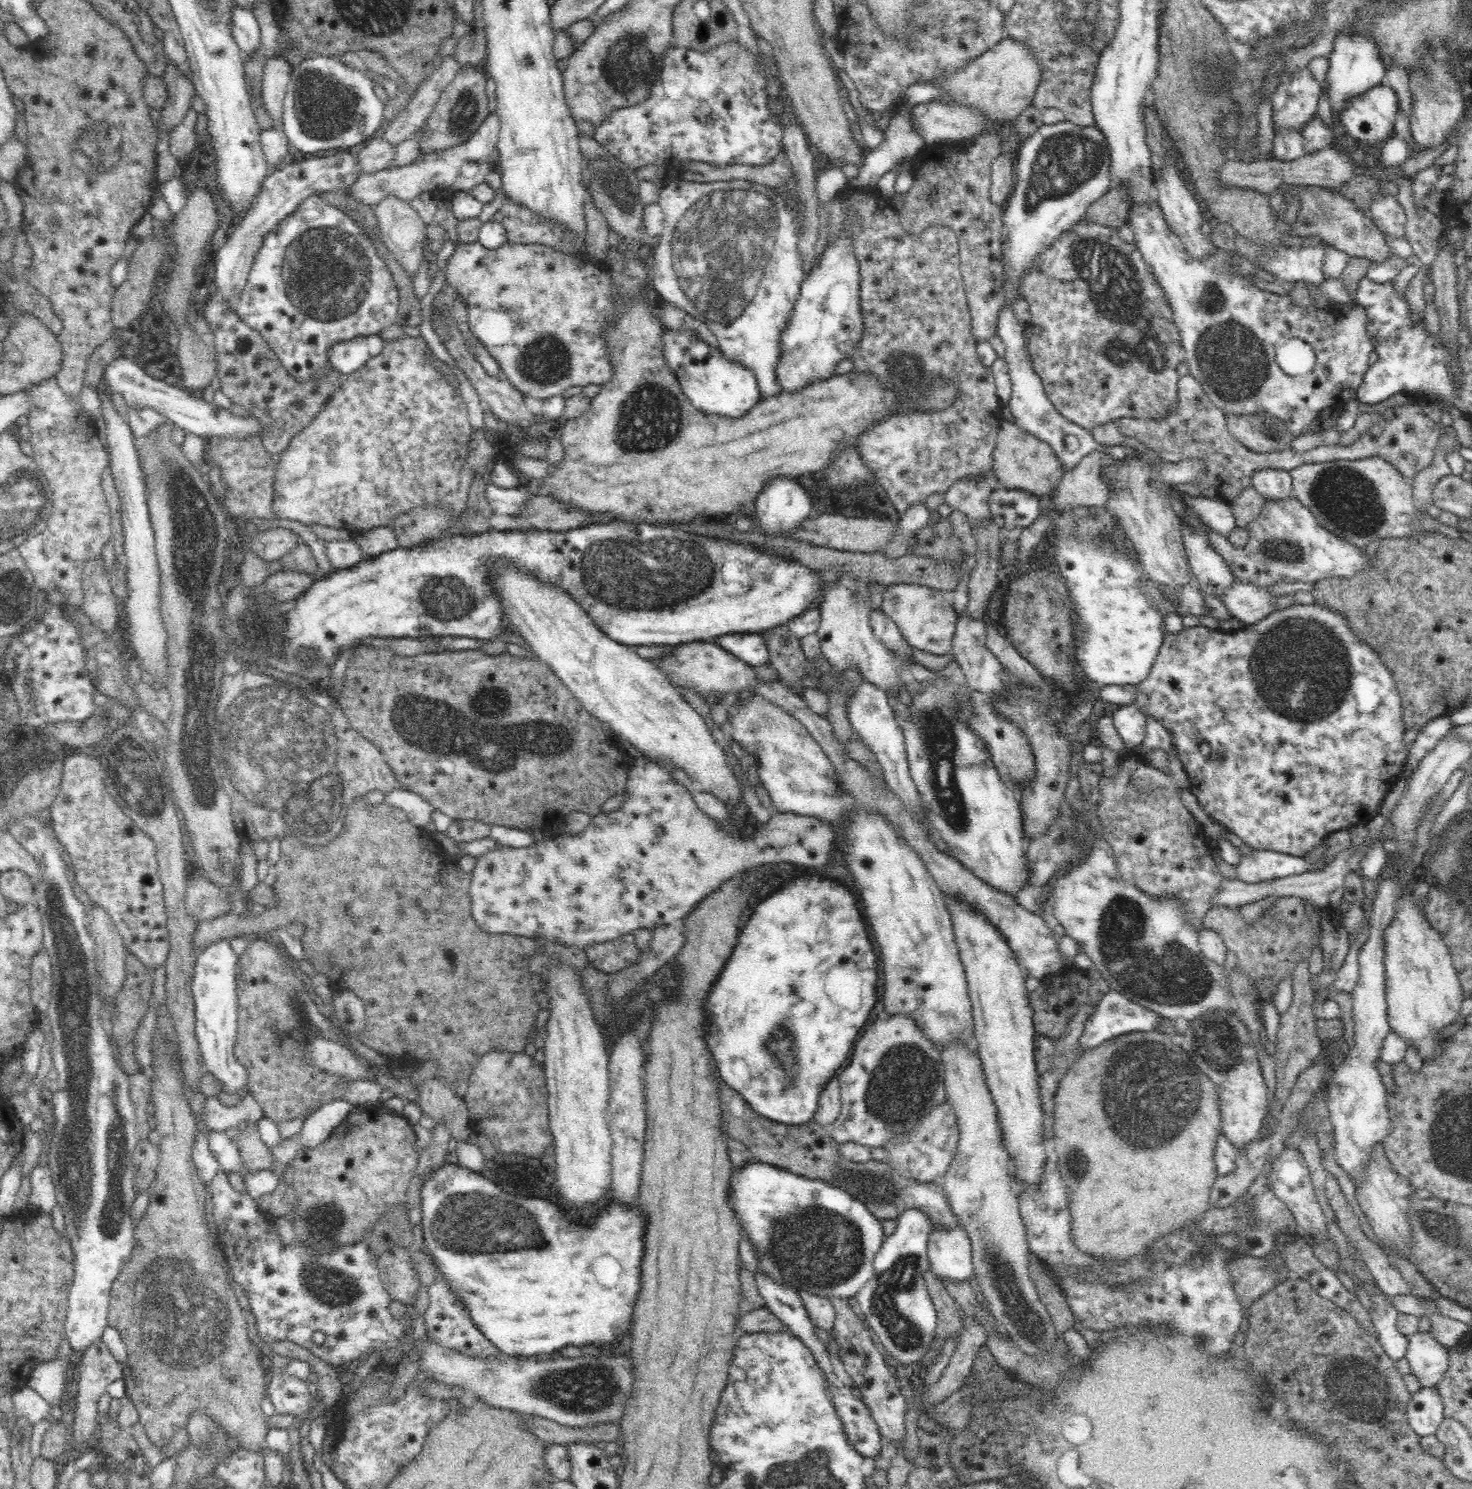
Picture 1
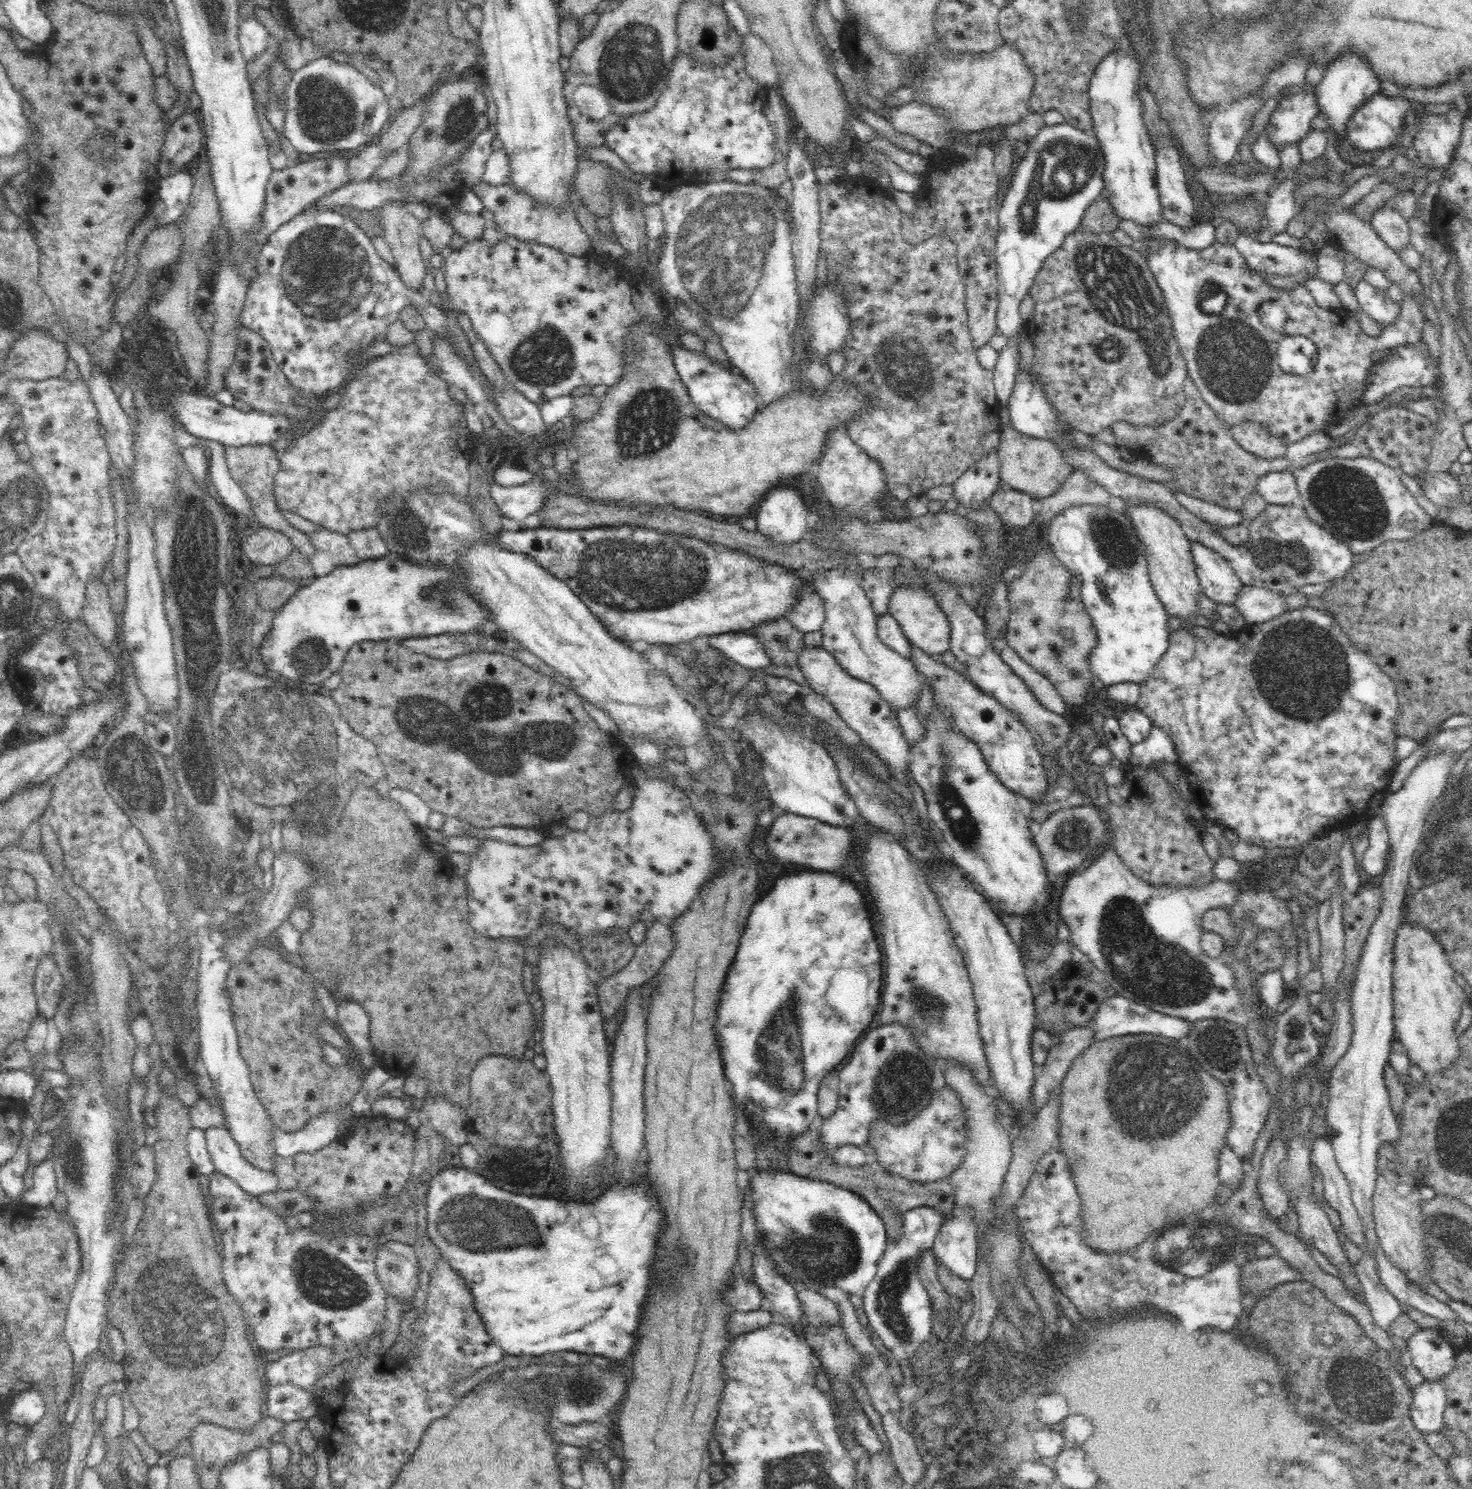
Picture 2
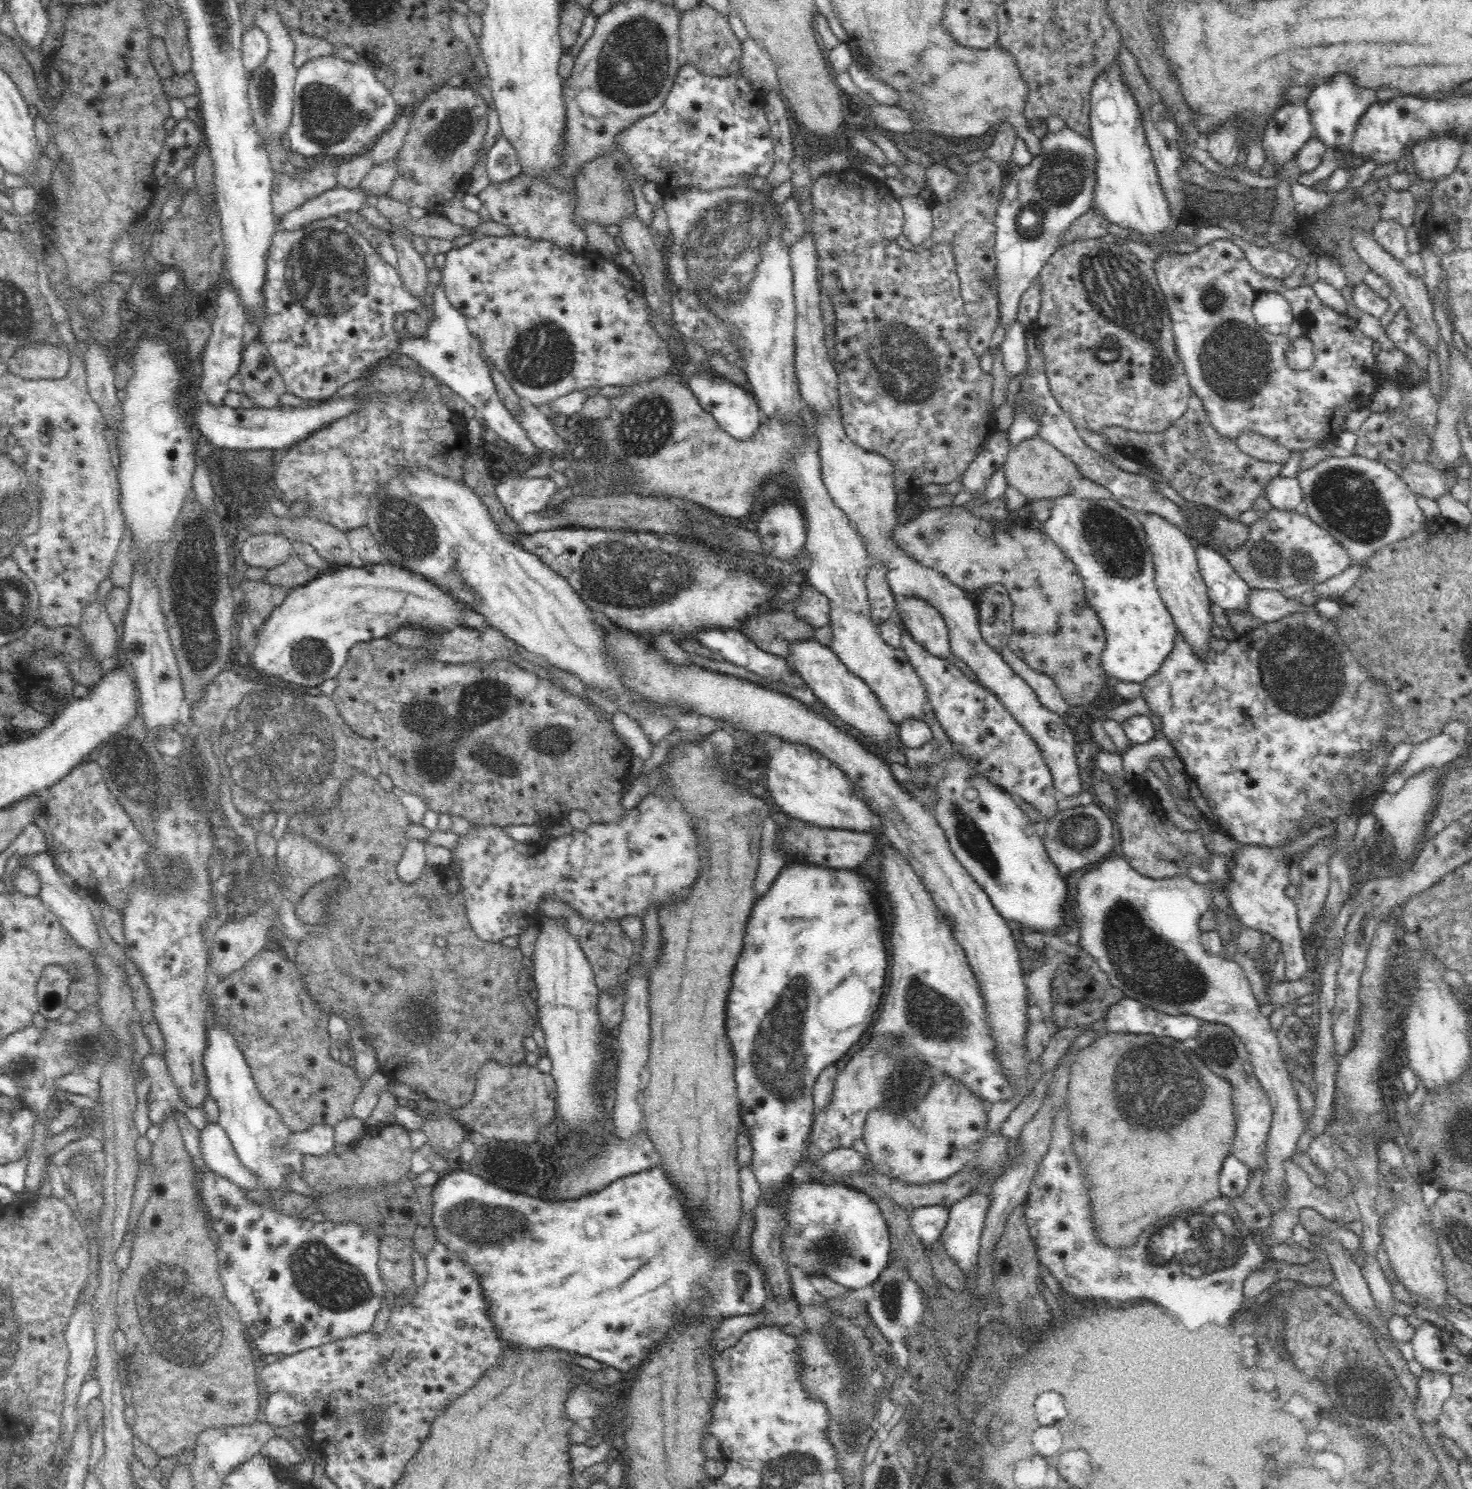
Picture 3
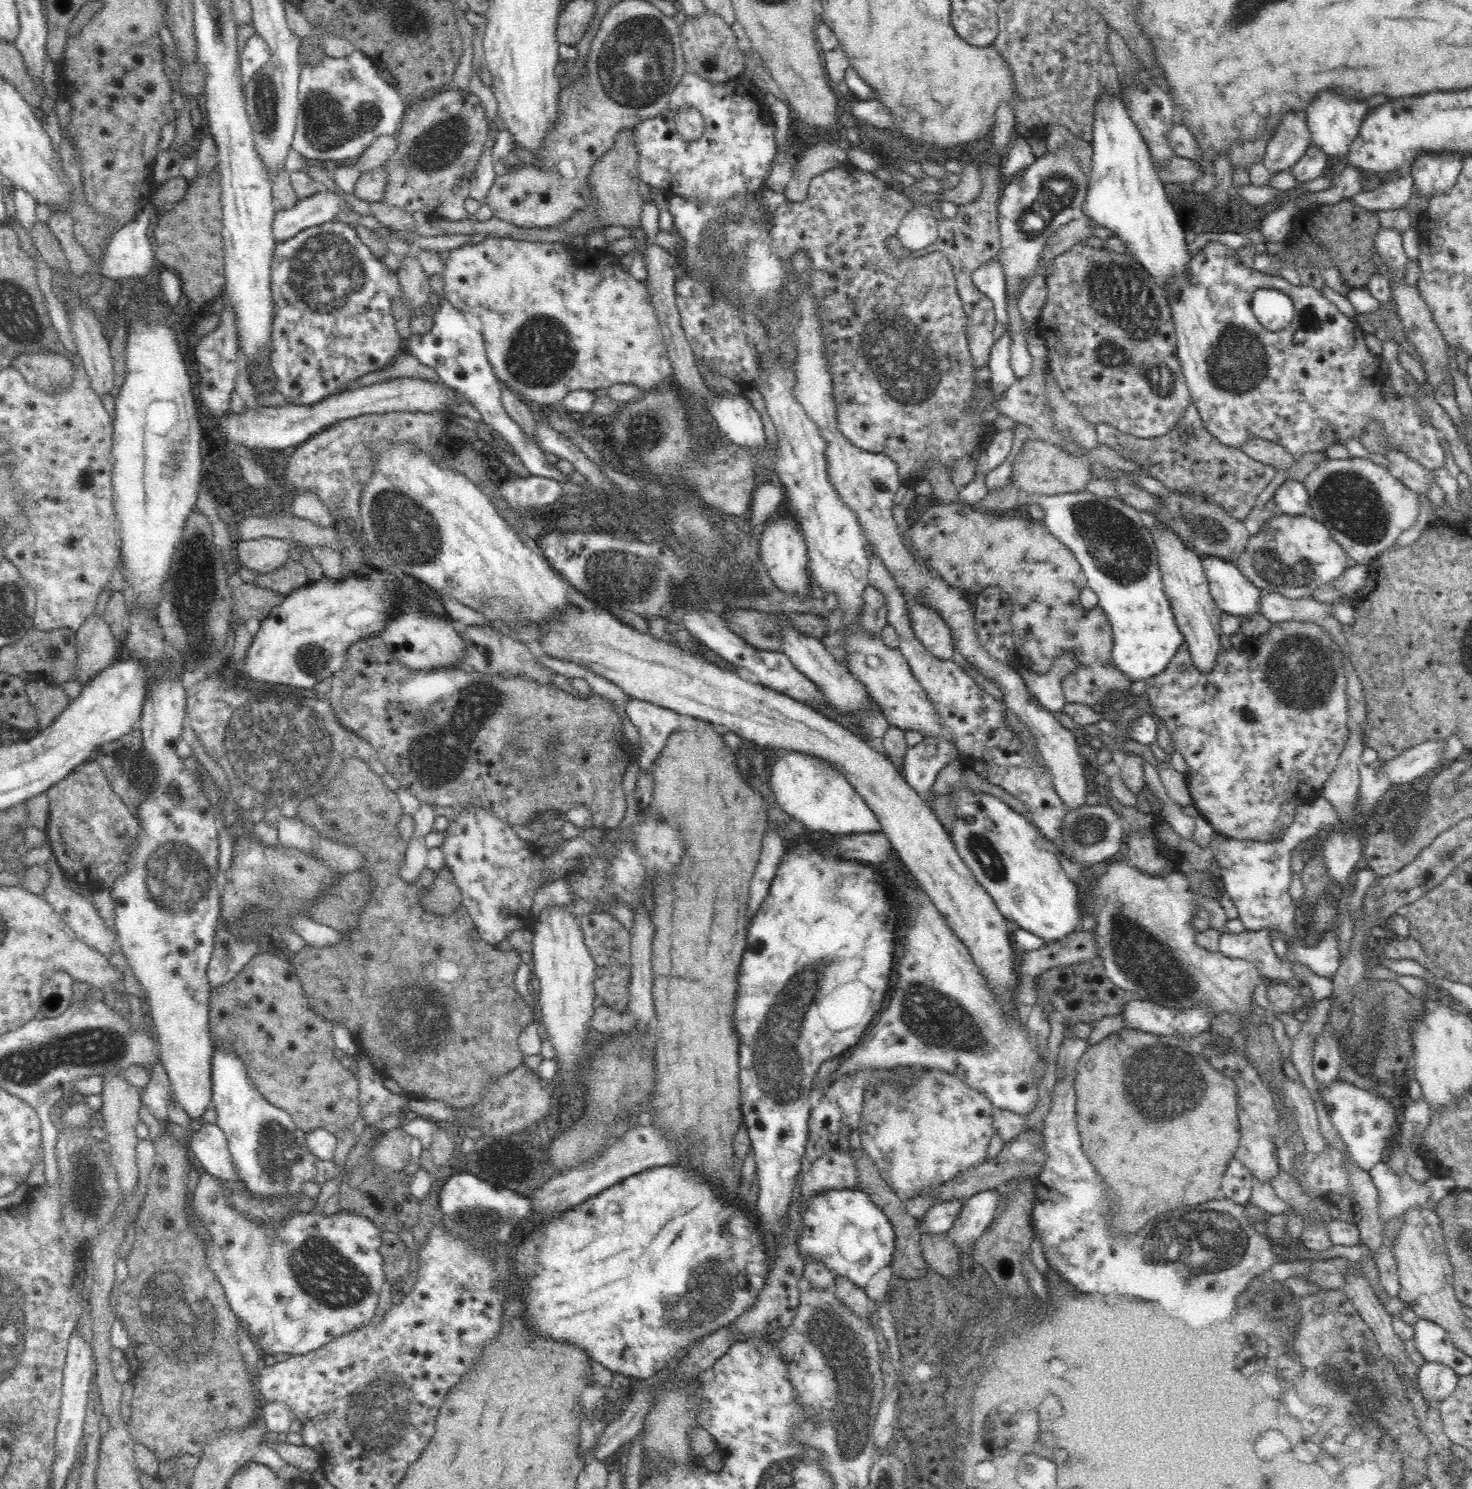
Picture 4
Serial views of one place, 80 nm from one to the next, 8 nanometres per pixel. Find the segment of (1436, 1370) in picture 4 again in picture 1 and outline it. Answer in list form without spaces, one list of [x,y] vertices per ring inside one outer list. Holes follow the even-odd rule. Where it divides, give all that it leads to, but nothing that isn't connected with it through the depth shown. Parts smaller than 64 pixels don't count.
[[[1421,1387],[1412,1394],[1407,1406],[1407,1419],[1412,1430],[1420,1436],[1435,1434],[1444,1416],[1444,1405],[1437,1387]]]

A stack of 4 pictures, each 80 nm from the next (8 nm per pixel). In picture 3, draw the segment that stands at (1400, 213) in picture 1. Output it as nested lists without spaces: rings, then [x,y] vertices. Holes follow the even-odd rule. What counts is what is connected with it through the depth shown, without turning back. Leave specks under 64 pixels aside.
[[[1380,219],[1373,226],[1374,239],[1382,247],[1390,252],[1397,260],[1404,261],[1409,254],[1406,227],[1398,223],[1398,220]]]

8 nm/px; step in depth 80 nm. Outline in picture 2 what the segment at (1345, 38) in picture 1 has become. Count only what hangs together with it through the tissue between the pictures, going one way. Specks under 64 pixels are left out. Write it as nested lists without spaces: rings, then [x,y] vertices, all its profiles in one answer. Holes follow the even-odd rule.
[[[1342,52],[1336,56],[1334,62],[1330,62],[1326,74],[1315,87],[1318,113],[1325,114],[1328,121],[1327,131],[1332,131],[1337,138],[1347,136],[1346,123],[1353,118],[1353,114],[1360,109],[1362,104],[1380,90],[1380,80],[1370,68],[1370,64],[1364,60],[1364,56],[1354,52]]]

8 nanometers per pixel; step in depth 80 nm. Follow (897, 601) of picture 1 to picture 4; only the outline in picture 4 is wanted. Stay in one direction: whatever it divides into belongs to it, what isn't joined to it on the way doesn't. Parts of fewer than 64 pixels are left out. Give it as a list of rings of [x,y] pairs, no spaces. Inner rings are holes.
[[[909,600],[907,605],[913,631],[926,650],[942,660],[954,659],[956,650],[951,630],[939,612]]]

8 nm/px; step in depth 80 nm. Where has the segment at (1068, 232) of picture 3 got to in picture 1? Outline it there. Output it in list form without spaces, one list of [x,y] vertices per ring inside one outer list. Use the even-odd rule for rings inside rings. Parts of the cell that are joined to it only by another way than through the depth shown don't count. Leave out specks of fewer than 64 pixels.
[[[1124,185],[1111,188],[1089,206],[1084,217],[1088,221],[1098,221],[1102,225],[1116,229],[1118,226],[1127,224],[1128,198],[1130,198],[1130,191]]]

